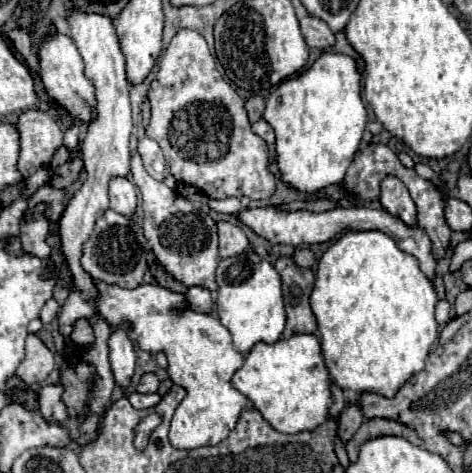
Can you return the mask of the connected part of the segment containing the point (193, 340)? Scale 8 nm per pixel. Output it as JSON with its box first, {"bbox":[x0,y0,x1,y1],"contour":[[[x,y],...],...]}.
{"bbox":[93,280,251,450],"contour":[[[93,280],[93,284],[97,288],[95,306],[99,314],[109,324],[129,320],[133,326],[131,340],[143,350],[163,350],[169,362],[169,378],[175,384],[183,386],[187,392],[171,420],[171,446],[179,450],[191,450],[201,446],[217,446],[219,442],[223,442],[237,426],[239,416],[251,408],[251,402],[231,386],[231,376],[245,362],[243,354],[233,348],[231,332],[219,322],[219,318],[213,318],[209,314],[197,314],[187,310],[179,312],[179,316],[177,308],[181,308],[181,294],[169,292],[161,286],[143,284],[139,288],[125,290],[105,284],[101,280]]]}

